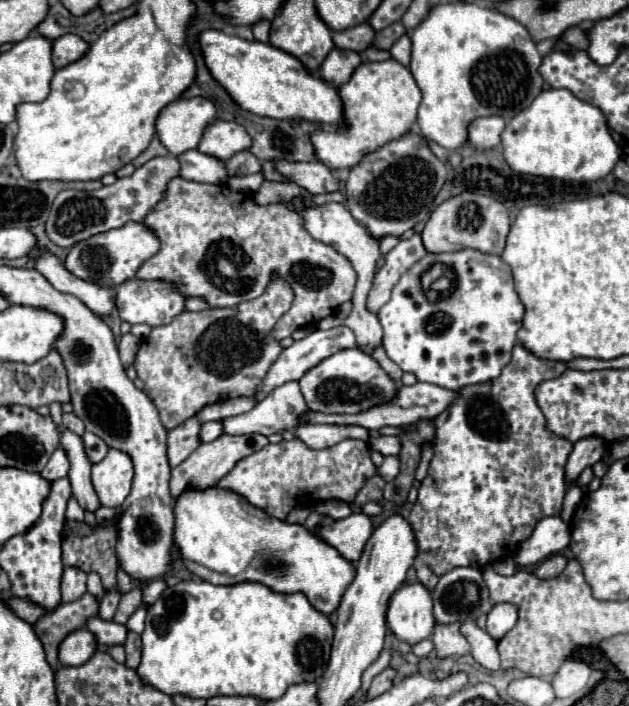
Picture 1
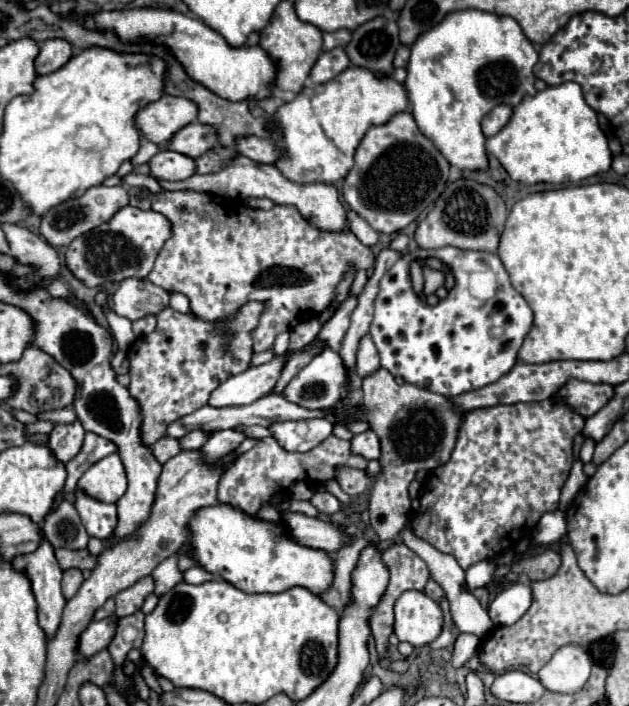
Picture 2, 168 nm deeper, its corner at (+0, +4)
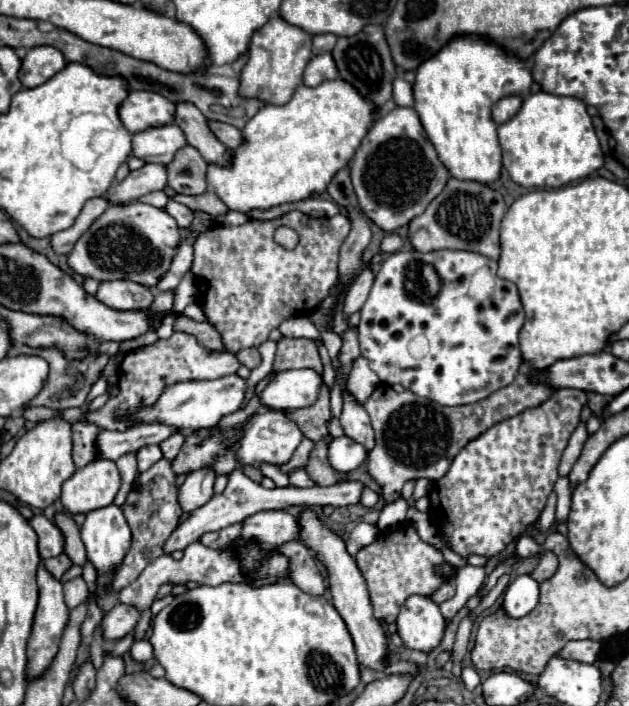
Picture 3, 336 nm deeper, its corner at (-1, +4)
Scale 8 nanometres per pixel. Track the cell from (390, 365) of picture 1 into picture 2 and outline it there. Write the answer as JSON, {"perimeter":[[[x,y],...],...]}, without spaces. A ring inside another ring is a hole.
{"perimeter":[[[385,369],[363,379],[363,393],[367,421],[381,443],[381,471],[371,487],[369,501],[371,527],[379,539],[393,541],[411,517],[409,483],[415,479],[417,471],[433,471],[449,461],[465,413],[457,413],[447,397],[427,393],[409,383],[399,385]]]}

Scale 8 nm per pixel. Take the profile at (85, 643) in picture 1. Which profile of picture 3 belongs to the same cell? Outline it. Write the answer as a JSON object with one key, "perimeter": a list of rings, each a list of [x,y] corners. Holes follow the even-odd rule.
{"perimeter":[[[118,603],[102,619],[102,639],[104,641],[118,641],[118,639],[126,637],[136,627],[138,617],[140,617],[140,613],[134,607]]]}

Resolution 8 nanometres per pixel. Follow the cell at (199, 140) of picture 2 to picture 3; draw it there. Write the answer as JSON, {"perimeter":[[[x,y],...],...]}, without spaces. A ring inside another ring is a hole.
{"perimeter":[[[162,125],[162,127],[152,127],[146,131],[140,131],[132,139],[132,155],[146,163],[164,163],[172,161],[172,157],[188,145],[184,131],[178,125]]]}

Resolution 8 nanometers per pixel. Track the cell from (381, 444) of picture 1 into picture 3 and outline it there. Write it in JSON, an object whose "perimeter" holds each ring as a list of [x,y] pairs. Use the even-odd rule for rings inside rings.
{"perimeter":[[[338,437],[328,445],[328,459],[334,469],[348,473],[364,465],[368,449],[364,449],[364,445],[356,445],[350,437]]]}

